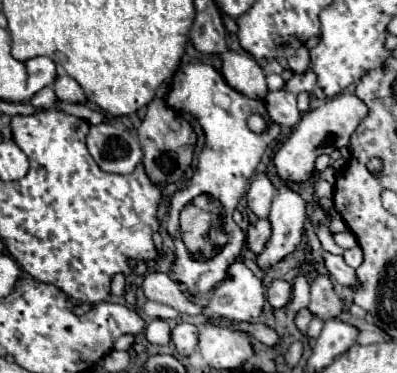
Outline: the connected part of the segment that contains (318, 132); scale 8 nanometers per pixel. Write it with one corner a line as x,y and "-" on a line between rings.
343,92
337,98
331,98
317,106
315,110
309,110
303,114
301,122
295,126
293,134
287,142
281,144
281,148
275,152
273,164
277,170
277,176
287,184
301,184
313,178
313,164
315,158
321,154
331,154
337,150
337,146
349,146
349,138
359,126
359,122
367,116
367,106
351,92

